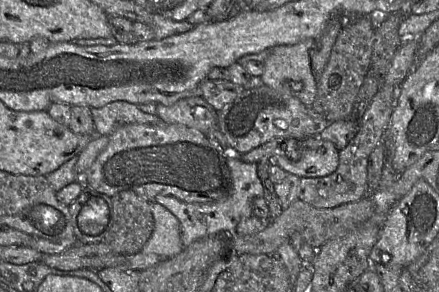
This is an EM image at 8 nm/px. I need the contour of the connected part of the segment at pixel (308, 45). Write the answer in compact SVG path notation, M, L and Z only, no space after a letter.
M307 38L293 45L278 45L271 48L269 56L263 62L264 71L260 77L263 84L280 93L296 97L310 107L317 94L317 82L310 60L314 45L315 39Z

